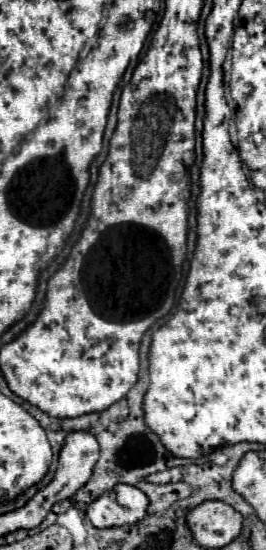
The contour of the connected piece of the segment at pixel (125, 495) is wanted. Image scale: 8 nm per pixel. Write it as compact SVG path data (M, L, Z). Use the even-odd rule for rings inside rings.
M115 485L113 491L103 493L95 499L87 517L95 527L123 527L135 525L145 517L149 499L147 495L133 485Z

